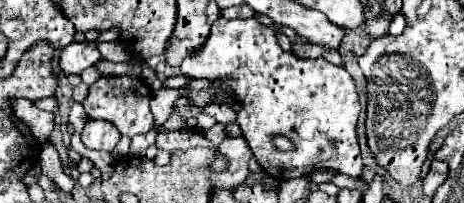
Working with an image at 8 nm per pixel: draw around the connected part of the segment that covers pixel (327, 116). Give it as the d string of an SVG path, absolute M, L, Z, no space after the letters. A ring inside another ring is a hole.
M218 18L214 22L214 28L202 46L202 52L196 52L194 56L188 56L182 66L182 74L190 80L210 80L210 86L206 90L188 90L182 96L192 106L208 106L216 100L216 94L226 94L228 98L234 96L236 104L240 104L238 112L238 126L248 142L248 146L254 152L254 158L264 168L266 174L278 180L290 180L308 176L316 170L330 170L346 176L358 178L362 174L362 156L360 146L356 138L356 120L360 114L360 102L354 88L354 80L348 76L348 72L342 66L330 64L324 58L318 60L302 60L296 58L292 52L284 52L280 44L276 42L274 30L262 26L256 18L248 20L226 20ZM284 134L292 140L296 146L292 152L278 152L272 148L270 140L272 136Z

